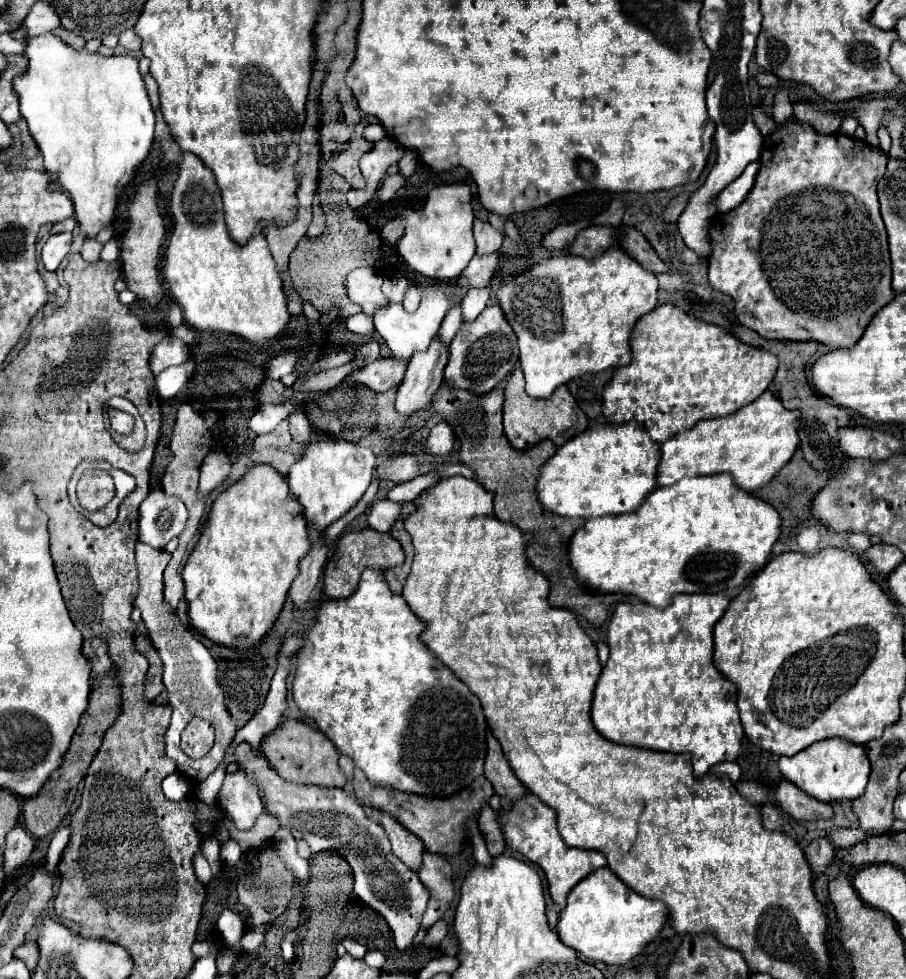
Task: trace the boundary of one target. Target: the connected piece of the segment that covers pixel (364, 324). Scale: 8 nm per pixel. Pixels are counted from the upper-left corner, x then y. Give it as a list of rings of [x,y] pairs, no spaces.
[[[363,312],[355,314],[353,317],[349,317],[349,319],[345,319],[345,327],[351,333],[359,333],[363,337],[373,337],[373,333],[375,333],[373,319]]]

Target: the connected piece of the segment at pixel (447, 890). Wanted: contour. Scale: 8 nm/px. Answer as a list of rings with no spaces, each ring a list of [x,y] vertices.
[[[425,853],[419,879],[427,887],[427,891],[431,893],[429,903],[427,903],[427,911],[421,921],[421,929],[429,929],[433,923],[437,923],[445,915],[445,911],[449,909],[449,905],[455,899],[451,865],[441,855]]]

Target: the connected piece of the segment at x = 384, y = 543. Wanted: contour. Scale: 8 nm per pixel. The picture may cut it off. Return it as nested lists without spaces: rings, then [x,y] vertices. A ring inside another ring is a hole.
[[[371,527],[361,531],[349,531],[337,541],[337,549],[331,557],[331,561],[325,563],[323,569],[323,593],[331,599],[343,599],[353,593],[357,587],[357,581],[361,577],[361,569],[391,569],[395,565],[401,565],[405,561],[401,545],[389,537],[389,533],[379,533]]]

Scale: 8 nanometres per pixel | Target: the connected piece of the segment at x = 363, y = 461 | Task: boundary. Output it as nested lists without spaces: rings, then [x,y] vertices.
[[[317,435],[317,439],[305,445],[301,459],[291,465],[287,479],[293,497],[297,497],[305,509],[305,519],[317,529],[325,531],[333,521],[357,505],[371,483],[373,467],[373,451],[369,447],[361,447],[345,439]]]

